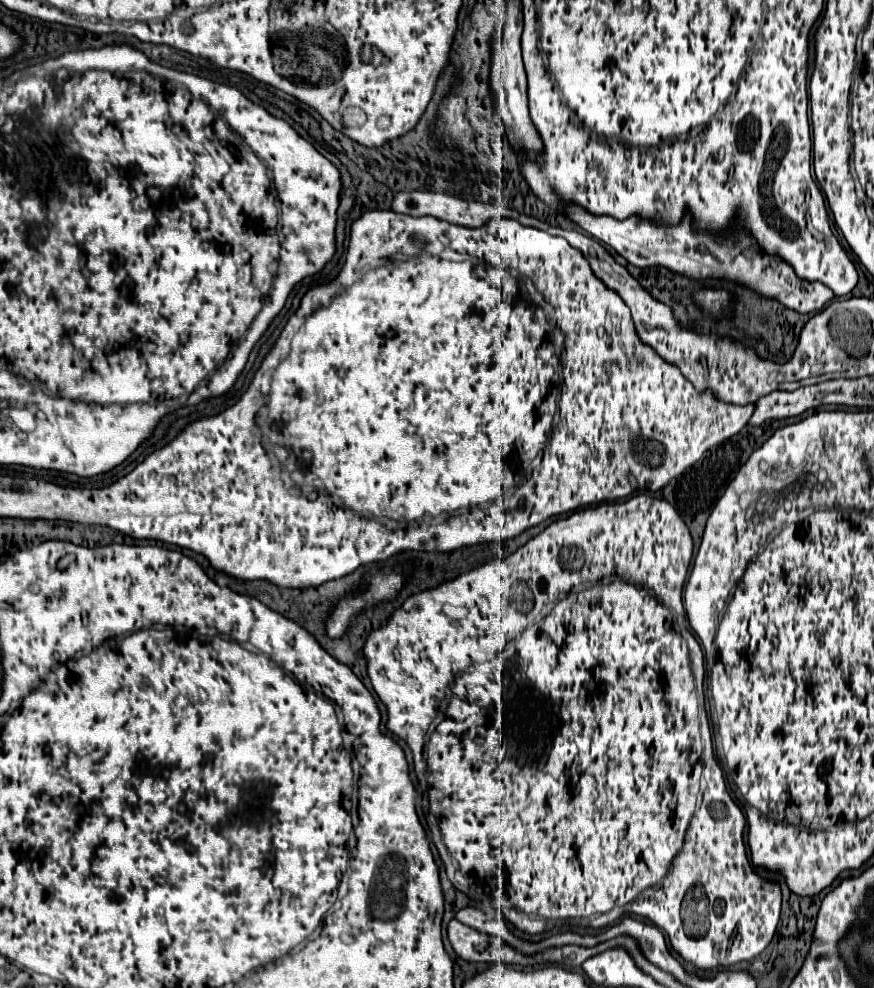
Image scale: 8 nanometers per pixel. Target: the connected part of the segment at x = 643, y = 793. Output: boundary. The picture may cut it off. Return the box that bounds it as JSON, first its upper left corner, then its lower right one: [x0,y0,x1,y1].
[364,494,782,970]

